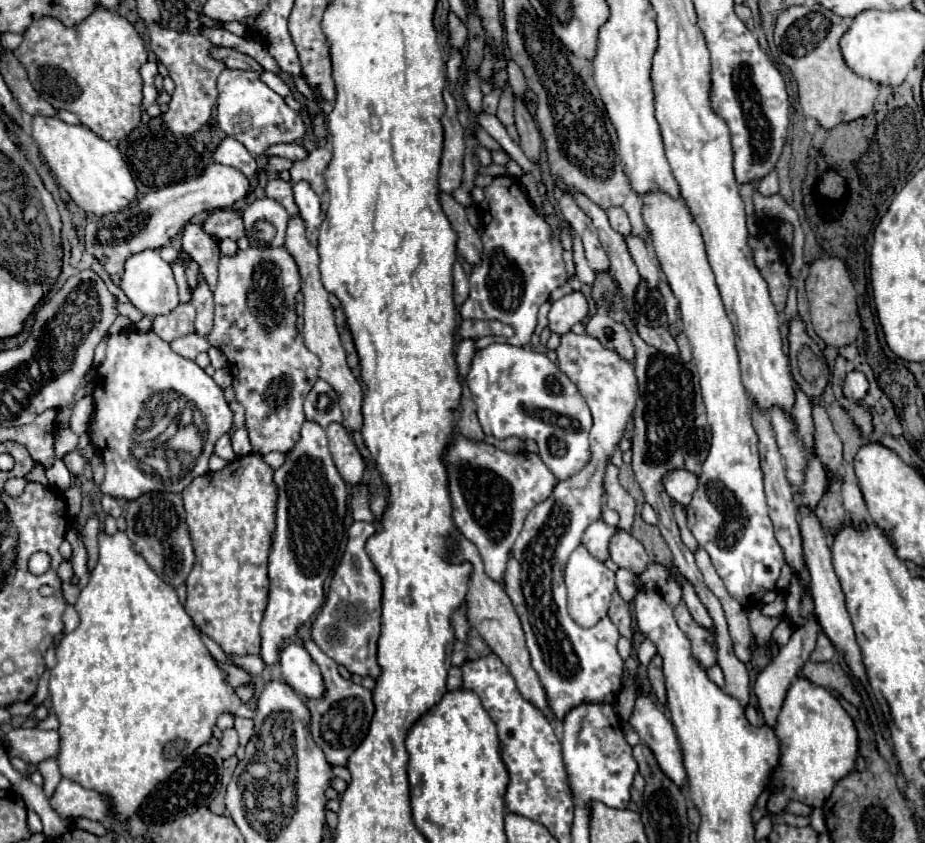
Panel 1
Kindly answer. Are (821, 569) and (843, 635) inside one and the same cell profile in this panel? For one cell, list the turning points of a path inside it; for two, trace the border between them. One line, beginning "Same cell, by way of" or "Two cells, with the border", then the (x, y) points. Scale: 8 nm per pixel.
Same cell, by way of (830, 602)

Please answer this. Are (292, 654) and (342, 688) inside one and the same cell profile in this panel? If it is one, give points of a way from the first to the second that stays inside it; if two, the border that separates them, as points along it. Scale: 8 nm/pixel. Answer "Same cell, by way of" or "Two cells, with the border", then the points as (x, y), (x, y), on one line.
Two cells, with the border (304, 645), (313, 661), (320, 667), (327, 688), (327, 692), (324, 692), (323, 697), (320, 699), (306, 700)

